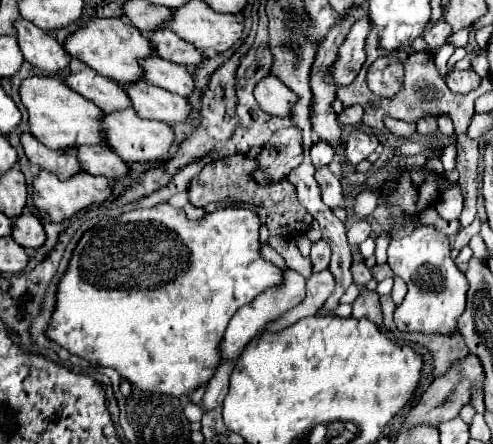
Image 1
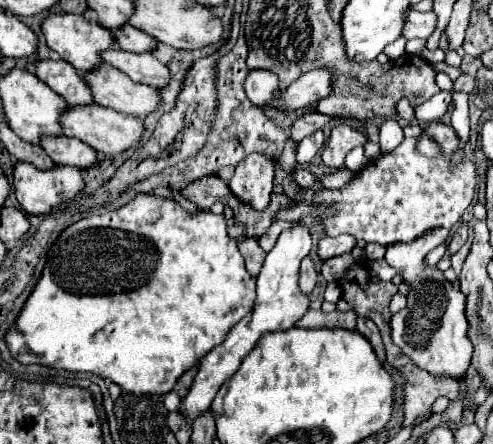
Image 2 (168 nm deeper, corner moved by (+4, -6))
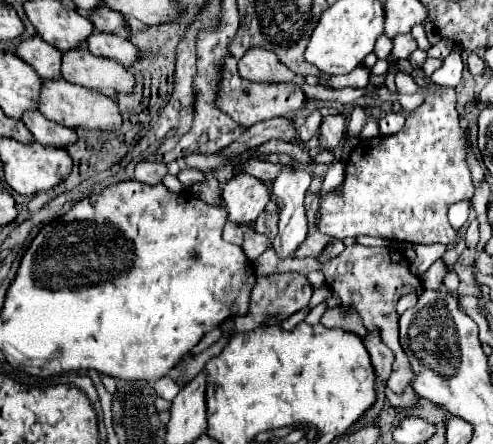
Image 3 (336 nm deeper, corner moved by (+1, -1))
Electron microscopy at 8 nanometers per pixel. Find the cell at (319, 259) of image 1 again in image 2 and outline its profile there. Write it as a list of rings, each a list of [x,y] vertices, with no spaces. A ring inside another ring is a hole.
[[[306,256],[300,264],[300,278],[298,278],[298,288],[300,288],[302,294],[312,292],[312,288],[316,286],[316,276],[318,276],[318,272],[316,272],[312,260]]]

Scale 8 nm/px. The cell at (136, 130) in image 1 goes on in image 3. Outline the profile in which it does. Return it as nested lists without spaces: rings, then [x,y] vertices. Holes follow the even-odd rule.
[[[65,79],[45,81],[41,97],[39,97],[39,111],[49,121],[55,121],[55,123],[71,127],[71,129],[117,131],[119,127],[123,127],[123,117],[119,115],[119,107],[111,97],[107,97],[107,95],[103,95],[99,91],[91,91],[91,89],[73,85],[73,83],[65,81]]]

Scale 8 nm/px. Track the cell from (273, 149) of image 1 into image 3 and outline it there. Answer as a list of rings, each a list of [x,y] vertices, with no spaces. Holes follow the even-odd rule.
[[[237,173],[223,185],[223,199],[229,219],[243,225],[259,217],[259,213],[271,201],[271,191],[253,175]]]

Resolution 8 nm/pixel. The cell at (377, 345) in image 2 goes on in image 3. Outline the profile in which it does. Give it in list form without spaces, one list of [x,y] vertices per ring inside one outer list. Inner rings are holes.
[[[367,333],[365,337],[365,347],[371,355],[371,363],[375,367],[375,373],[379,379],[387,381],[389,373],[391,373],[391,363],[393,363],[393,353],[389,351],[389,347],[381,341],[379,333]]]

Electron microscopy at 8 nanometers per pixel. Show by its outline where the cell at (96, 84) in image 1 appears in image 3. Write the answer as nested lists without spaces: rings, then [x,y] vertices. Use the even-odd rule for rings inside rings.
[[[39,35],[21,41],[21,45],[17,47],[17,55],[25,63],[29,63],[43,79],[61,77],[59,71],[61,71],[63,53],[59,53],[55,47],[51,47],[47,41],[43,41]]]

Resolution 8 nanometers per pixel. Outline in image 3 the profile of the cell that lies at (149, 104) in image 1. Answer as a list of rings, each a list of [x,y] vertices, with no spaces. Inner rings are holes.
[[[85,45],[63,53],[61,73],[65,81],[101,91],[111,97],[113,93],[131,93],[135,89],[135,79],[131,79],[131,73],[123,65],[113,59],[91,55]]]

